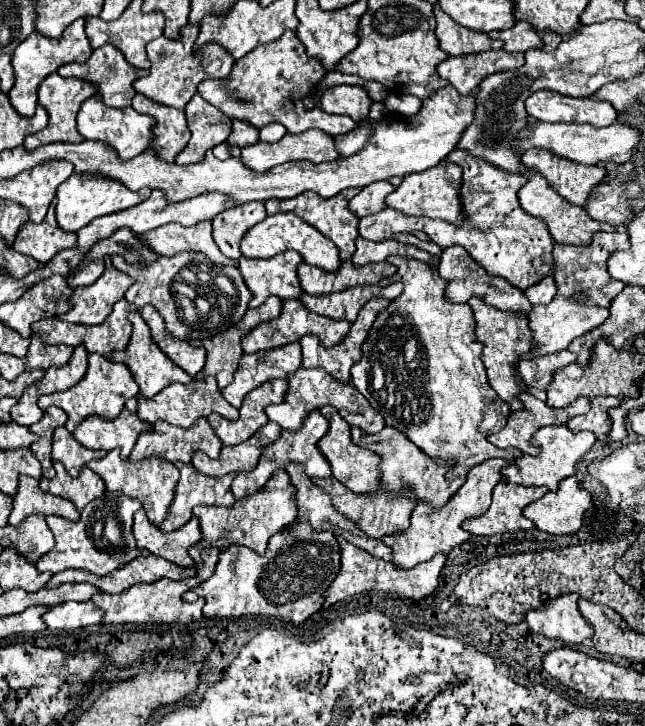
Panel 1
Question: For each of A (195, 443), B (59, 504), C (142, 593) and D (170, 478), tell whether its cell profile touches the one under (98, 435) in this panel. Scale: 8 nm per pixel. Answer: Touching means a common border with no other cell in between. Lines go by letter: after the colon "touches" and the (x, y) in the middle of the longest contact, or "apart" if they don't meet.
A: touches (136, 440)
B: apart
C: apart
D: touches (119, 453)

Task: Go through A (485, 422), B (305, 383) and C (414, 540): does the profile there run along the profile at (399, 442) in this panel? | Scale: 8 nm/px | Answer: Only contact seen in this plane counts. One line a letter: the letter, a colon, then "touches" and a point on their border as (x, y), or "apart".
A: touches (416, 444)
B: touches (366, 432)
C: touches (446, 502)

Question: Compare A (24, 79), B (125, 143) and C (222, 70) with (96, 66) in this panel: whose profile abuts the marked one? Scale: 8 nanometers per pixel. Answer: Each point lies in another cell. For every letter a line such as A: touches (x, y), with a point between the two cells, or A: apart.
A: touches (75, 62)
B: touches (111, 105)
C: touches (136, 80)

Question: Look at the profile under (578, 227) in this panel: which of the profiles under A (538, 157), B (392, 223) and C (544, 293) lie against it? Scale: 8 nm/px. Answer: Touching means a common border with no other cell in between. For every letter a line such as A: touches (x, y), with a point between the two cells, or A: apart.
A: touches (557, 191)
B: touches (533, 215)
C: apart

